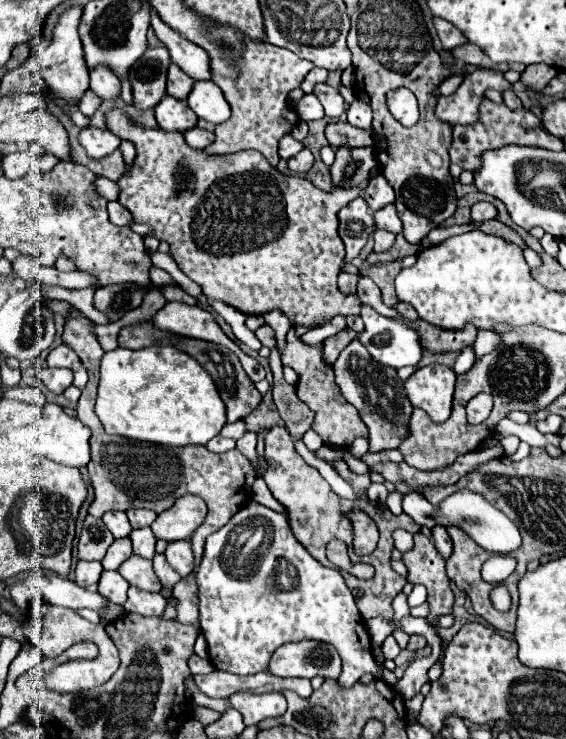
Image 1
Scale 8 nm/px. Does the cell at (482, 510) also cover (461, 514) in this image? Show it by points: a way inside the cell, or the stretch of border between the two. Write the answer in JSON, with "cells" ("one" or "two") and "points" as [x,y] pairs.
{"cells":"one","points":[[471,511]]}

